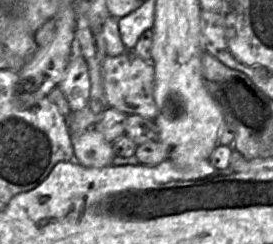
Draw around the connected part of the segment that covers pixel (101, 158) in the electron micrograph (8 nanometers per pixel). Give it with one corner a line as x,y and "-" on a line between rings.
95,128
83,134
71,134
74,161
84,167
110,166
115,158
112,143

